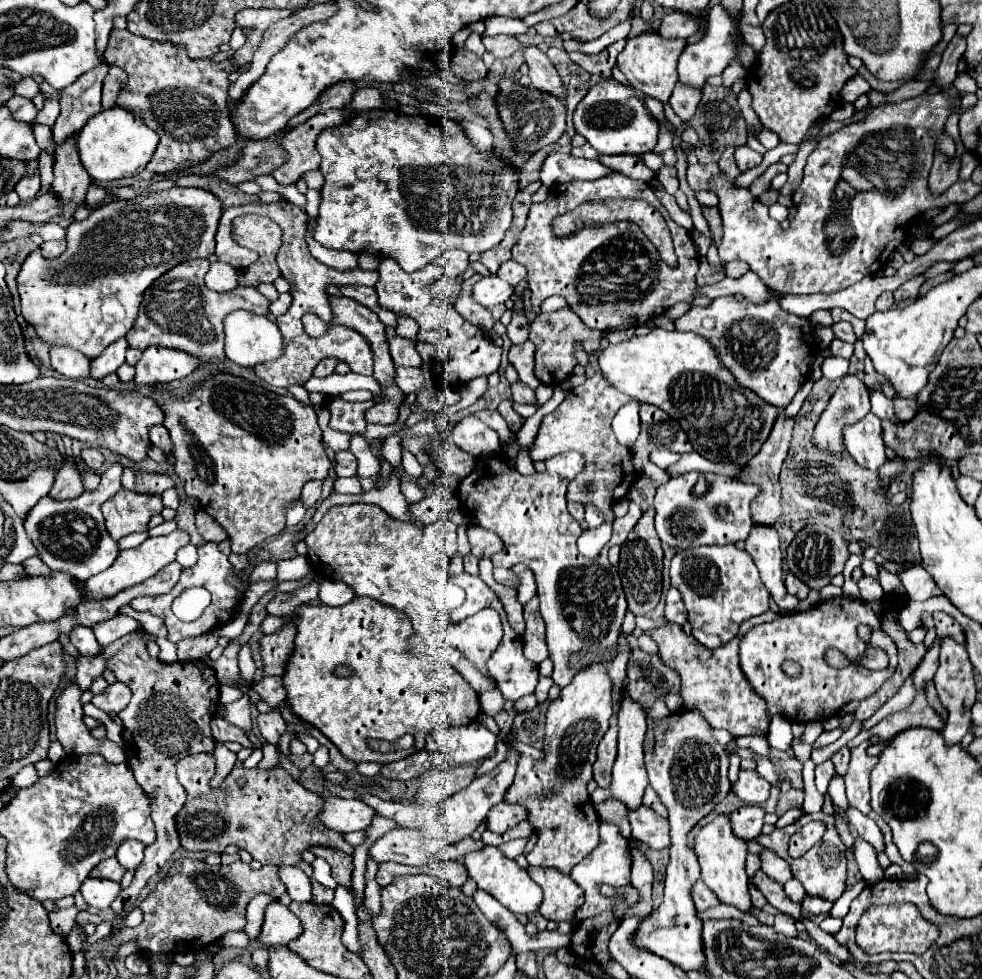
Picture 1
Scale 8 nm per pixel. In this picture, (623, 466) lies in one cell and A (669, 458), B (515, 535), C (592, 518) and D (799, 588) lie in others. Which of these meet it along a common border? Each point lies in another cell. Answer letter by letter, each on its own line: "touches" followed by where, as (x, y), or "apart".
A: apart
B: touches (577, 474)
C: touches (598, 508)
D: apart

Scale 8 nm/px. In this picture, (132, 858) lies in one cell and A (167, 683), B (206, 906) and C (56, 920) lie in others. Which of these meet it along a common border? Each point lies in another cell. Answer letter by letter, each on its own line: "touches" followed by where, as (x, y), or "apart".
A: touches (142, 859)
B: apart
C: apart

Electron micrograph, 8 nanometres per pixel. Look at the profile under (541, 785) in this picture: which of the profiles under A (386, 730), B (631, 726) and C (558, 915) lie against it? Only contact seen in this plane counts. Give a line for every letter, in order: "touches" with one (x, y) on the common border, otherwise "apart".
A: apart
B: touches (591, 800)
C: touches (551, 867)

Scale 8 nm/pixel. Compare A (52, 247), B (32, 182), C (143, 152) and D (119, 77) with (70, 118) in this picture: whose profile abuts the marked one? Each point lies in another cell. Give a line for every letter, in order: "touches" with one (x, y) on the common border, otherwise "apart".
A: apart
B: apart
C: touches (86, 122)
D: touches (101, 88)

